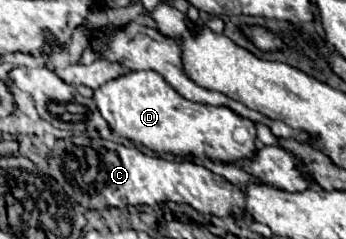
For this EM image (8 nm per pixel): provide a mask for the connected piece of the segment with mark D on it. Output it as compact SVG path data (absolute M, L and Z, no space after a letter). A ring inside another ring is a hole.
M153 70L127 72L113 82L97 88L93 100L111 130L119 136L143 144L153 152L171 152L175 156L207 156L215 162L249 160L257 152L255 124L229 108L197 104L177 94L161 74Z

